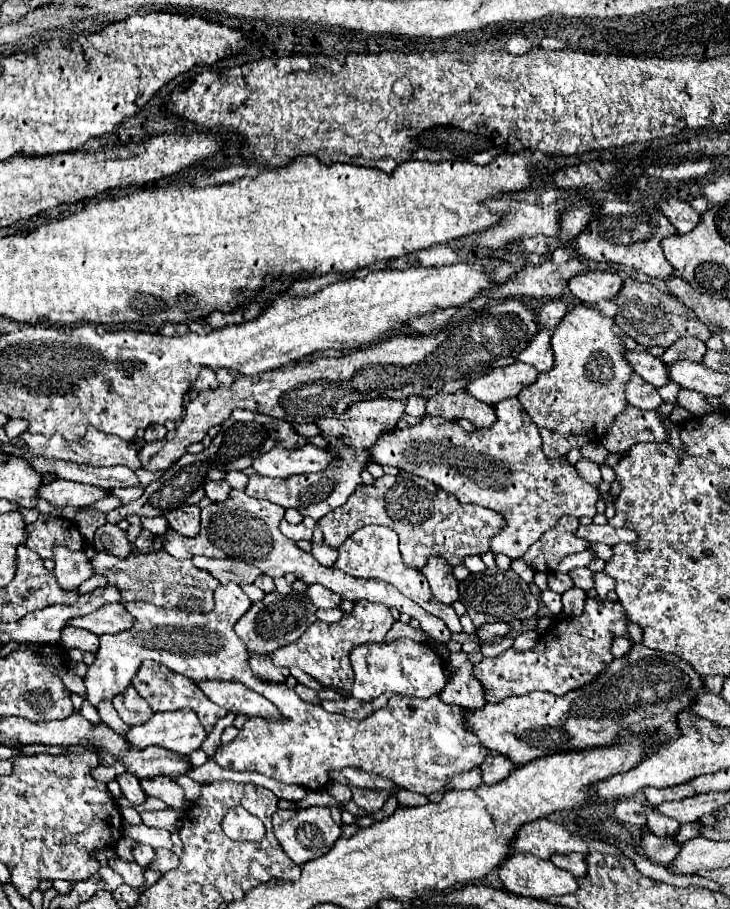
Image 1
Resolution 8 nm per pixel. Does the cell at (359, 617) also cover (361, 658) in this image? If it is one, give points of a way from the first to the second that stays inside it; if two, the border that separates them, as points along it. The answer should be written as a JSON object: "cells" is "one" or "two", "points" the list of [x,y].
{"cells":"two","points":[[349,694],[353,686],[353,668],[349,657],[352,648],[354,648],[354,646],[357,645],[385,641]]}

